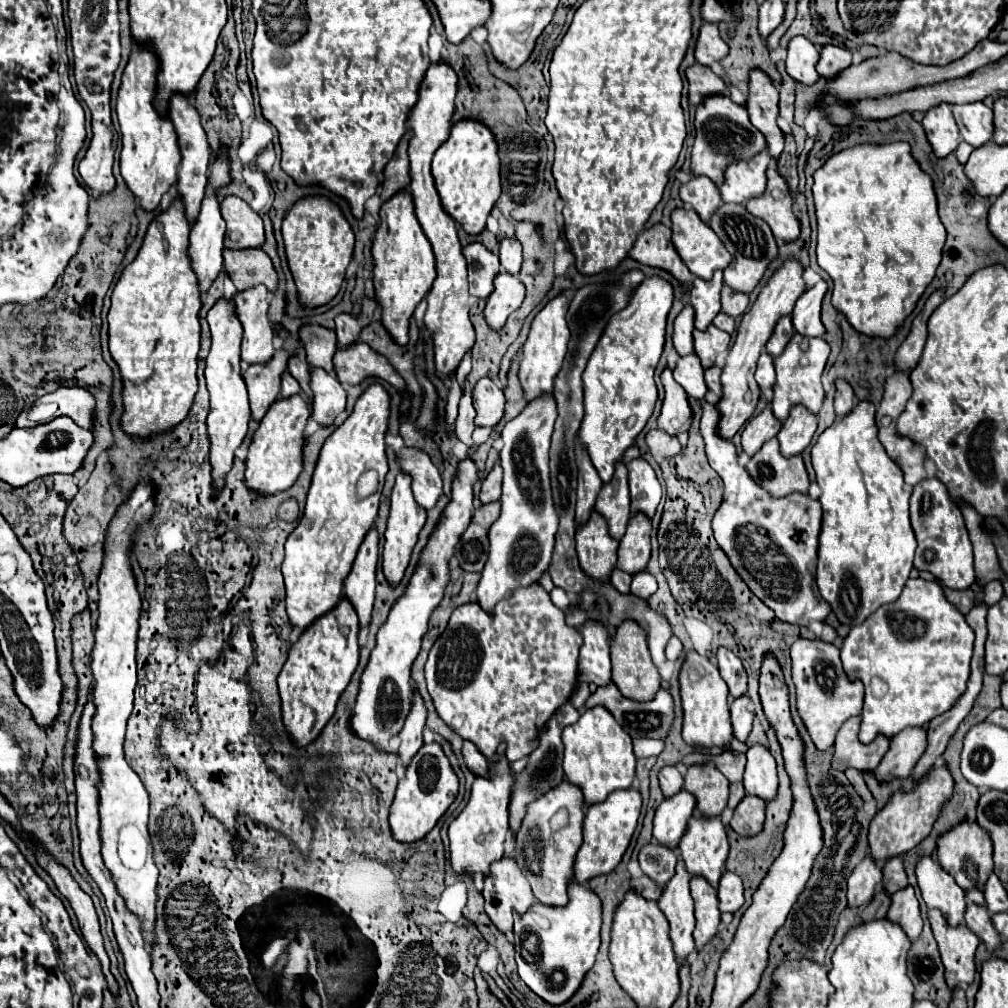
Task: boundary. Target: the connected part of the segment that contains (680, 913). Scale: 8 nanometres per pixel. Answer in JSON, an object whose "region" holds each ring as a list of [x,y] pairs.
{"region":[[[679,855],[675,875],[673,879],[665,885],[661,897],[659,897],[659,909],[665,913],[669,925],[671,925],[671,941],[673,949],[677,955],[677,961],[683,963],[687,961],[687,955],[695,949],[693,943],[693,927],[695,927],[695,917],[693,917],[693,899],[689,895],[689,879],[691,875],[685,871],[683,859]]]}

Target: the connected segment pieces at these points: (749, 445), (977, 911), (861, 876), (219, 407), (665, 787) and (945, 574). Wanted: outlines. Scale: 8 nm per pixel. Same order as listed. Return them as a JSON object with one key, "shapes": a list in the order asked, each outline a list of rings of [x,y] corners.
{"shapes":[[[[769,407],[763,409],[757,417],[753,417],[745,425],[745,429],[741,433],[743,451],[747,455],[755,455],[765,441],[773,439],[779,433],[779,429],[781,429],[781,421],[775,419],[775,415],[773,415],[773,411]]],[[[969,903],[967,913],[965,913],[965,925],[987,945],[987,951],[993,953],[997,947],[1001,947],[1003,941],[991,923],[991,915],[989,915],[987,907],[979,907],[975,903]]],[[[865,855],[865,859],[853,869],[853,873],[847,879],[847,901],[851,907],[859,907],[863,903],[869,903],[869,899],[875,895],[883,879],[881,867]]],[[[221,297],[217,303],[211,307],[207,313],[207,323],[211,327],[211,351],[207,355],[207,369],[205,369],[205,379],[207,379],[207,389],[211,395],[211,411],[207,417],[207,427],[209,427],[209,439],[211,439],[211,467],[213,467],[213,479],[217,487],[223,487],[225,473],[229,471],[235,449],[241,445],[241,441],[247,435],[247,425],[251,419],[251,409],[249,409],[249,397],[247,397],[247,387],[241,377],[241,339],[243,339],[243,325],[237,319],[237,309],[233,299]]],[[[663,767],[659,771],[659,783],[665,797],[671,797],[683,789],[683,777],[677,771],[677,767]]],[[[923,479],[913,487],[911,495],[911,525],[917,537],[915,567],[933,573],[945,587],[965,589],[973,585],[973,549],[961,509],[949,497],[947,487],[939,479]]]]}

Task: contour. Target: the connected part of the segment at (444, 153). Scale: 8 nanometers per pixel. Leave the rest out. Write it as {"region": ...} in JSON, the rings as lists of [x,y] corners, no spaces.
{"region":[[[479,119],[457,121],[449,131],[449,139],[435,151],[433,177],[441,205],[471,235],[477,235],[485,229],[485,219],[499,199],[499,169],[501,163],[497,155],[495,133]]]}

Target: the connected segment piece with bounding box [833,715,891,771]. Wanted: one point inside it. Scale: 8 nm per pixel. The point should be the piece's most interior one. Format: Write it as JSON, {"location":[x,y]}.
{"location":[849,752]}

